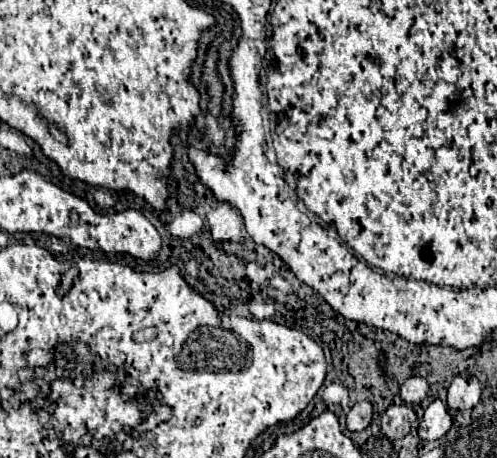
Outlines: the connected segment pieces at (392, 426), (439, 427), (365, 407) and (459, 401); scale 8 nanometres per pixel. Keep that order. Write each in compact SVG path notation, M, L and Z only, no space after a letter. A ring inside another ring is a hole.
M409 404L401 406L389 406L385 414L381 416L381 430L389 440L405 438L411 430L411 424L417 420L415 410Z
M437 398L427 406L427 410L419 422L419 438L421 440L437 440L443 434L447 434L451 424L453 424L453 420L447 412L447 406Z
M357 402L347 414L347 430L351 430L351 432L365 430L371 422L371 414L373 414L373 410L371 410L369 402Z
M457 376L447 392L447 404L453 410L469 410L479 404L481 386L475 376Z

